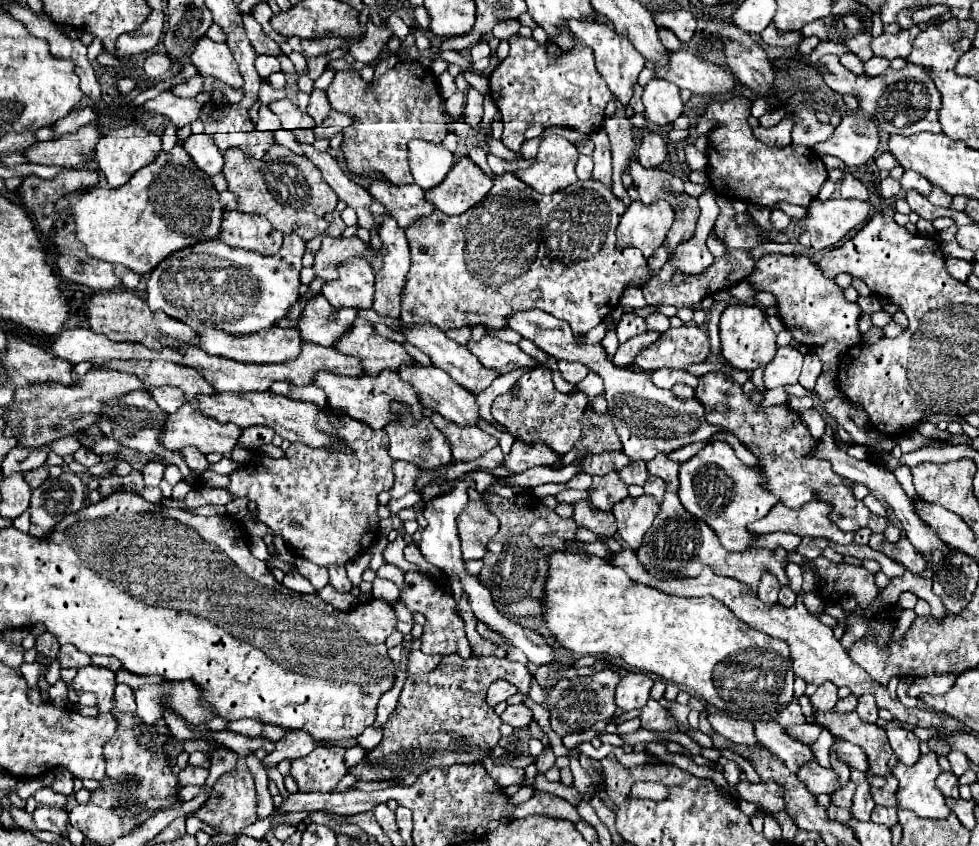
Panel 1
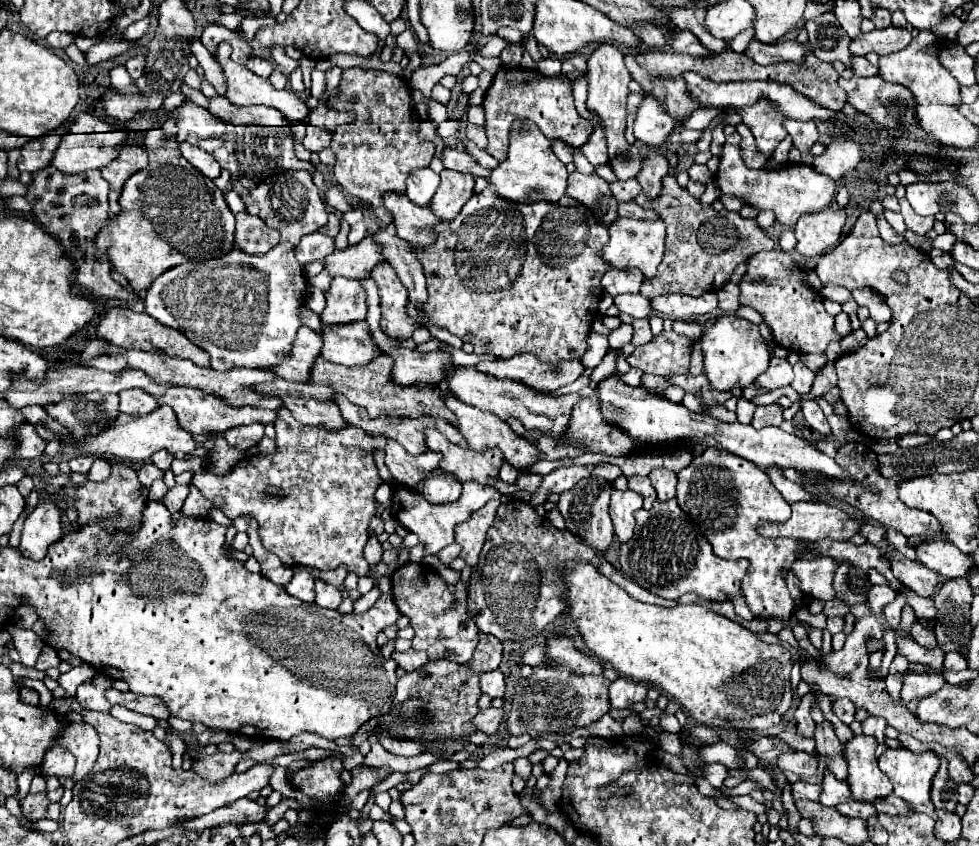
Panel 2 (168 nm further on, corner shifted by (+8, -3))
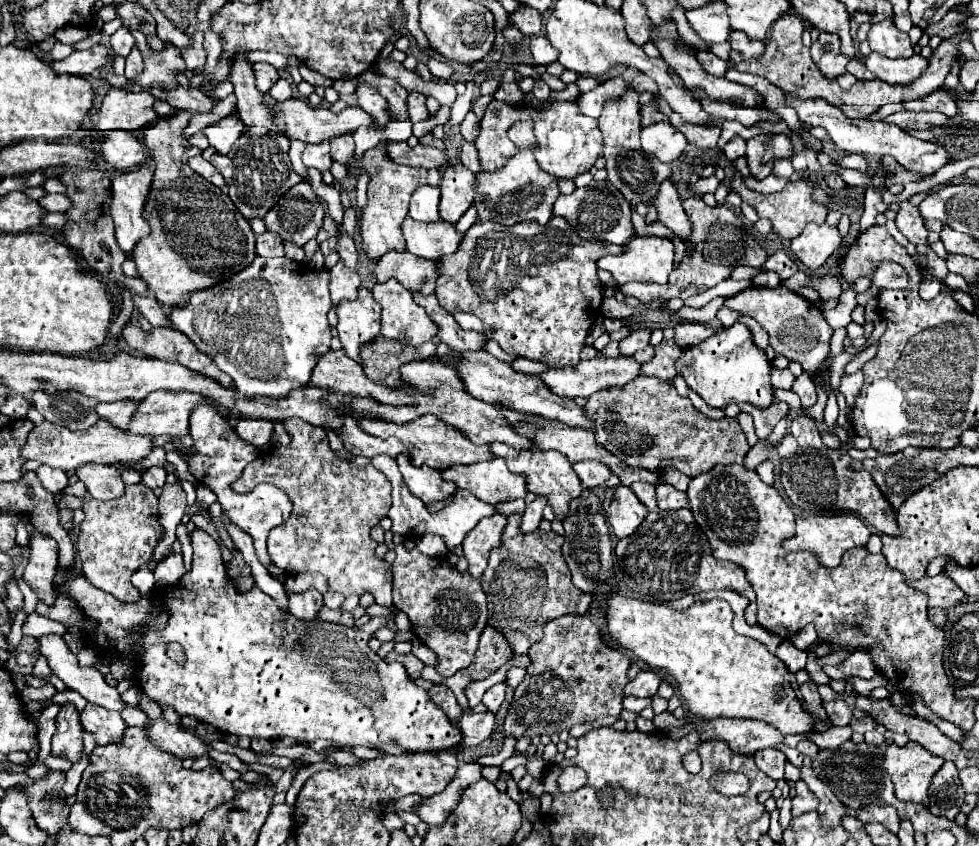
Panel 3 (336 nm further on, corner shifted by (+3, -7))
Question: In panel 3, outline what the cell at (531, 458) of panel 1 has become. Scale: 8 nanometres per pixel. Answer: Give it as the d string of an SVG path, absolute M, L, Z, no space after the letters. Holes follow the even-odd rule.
M640 375L624 387L594 393L584 405L584 413L596 423L594 435L600 445L606 445L610 427L612 453L630 467L644 467L656 473L672 467L692 479L716 465L740 465L748 453L748 443L738 419L724 419L724 423L714 421L694 409L688 397L678 397L668 381L654 377Z

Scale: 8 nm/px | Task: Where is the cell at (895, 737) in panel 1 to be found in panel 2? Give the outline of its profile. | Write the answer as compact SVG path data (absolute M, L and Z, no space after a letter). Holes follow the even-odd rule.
M869 717L863 721L863 733L877 737L877 741L885 741L885 729L887 723L881 717Z

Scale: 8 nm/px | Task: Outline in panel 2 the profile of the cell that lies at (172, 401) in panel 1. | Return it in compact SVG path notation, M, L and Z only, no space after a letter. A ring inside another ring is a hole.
M127 389L119 393L121 397L121 411L123 413L133 413L133 415L145 415L151 413L159 407L159 403L145 391L141 389Z

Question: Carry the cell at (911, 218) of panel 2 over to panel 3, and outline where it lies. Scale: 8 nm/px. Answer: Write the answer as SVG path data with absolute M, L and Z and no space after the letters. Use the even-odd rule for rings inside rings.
M910 201L900 203L900 211L896 215L896 225L908 237L910 243L926 245L928 231L924 227L924 219L920 217L920 211Z

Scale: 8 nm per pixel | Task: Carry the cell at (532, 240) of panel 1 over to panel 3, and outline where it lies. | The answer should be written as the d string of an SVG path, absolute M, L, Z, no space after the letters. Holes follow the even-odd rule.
M492 221L474 223L466 231L458 251L438 263L440 277L436 297L448 313L466 311L476 315L484 325L484 333L506 353L540 361L548 367L574 367L574 363L580 361L578 355L602 301L602 283L596 273L596 261L604 255L620 255L622 251L624 249L616 245L588 243L572 231L550 231L534 221L512 227L502 227Z

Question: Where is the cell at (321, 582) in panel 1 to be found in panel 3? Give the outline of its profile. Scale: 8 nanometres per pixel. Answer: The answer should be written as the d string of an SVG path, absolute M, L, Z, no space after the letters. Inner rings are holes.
M310 589L306 593L300 593L300 595L290 595L290 615L294 615L296 619L302 619L302 621L312 621L318 611L322 609L322 595L316 591L316 589Z

